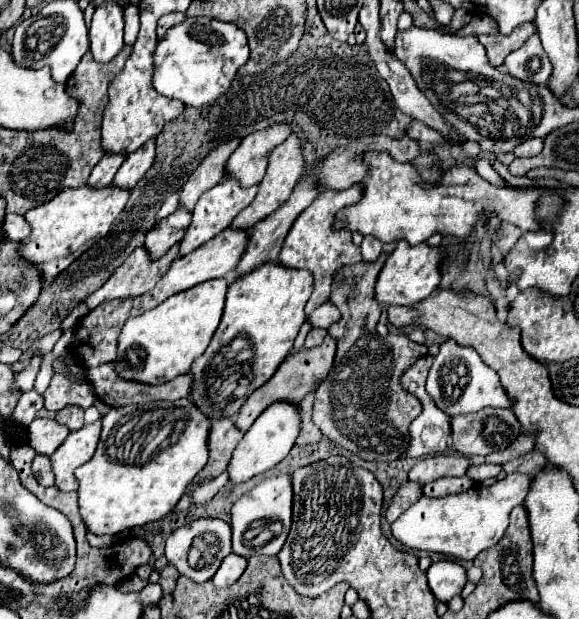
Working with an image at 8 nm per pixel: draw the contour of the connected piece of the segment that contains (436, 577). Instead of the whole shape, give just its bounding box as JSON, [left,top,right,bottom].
[427,561,467,603]

